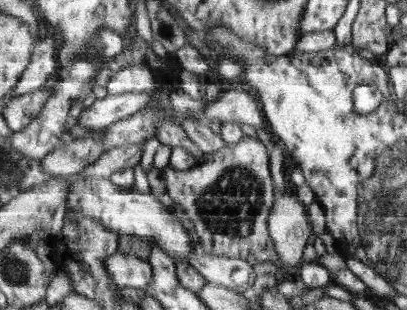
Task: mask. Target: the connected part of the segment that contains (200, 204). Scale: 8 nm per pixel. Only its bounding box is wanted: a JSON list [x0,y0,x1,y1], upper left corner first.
[162,136,296,282]

